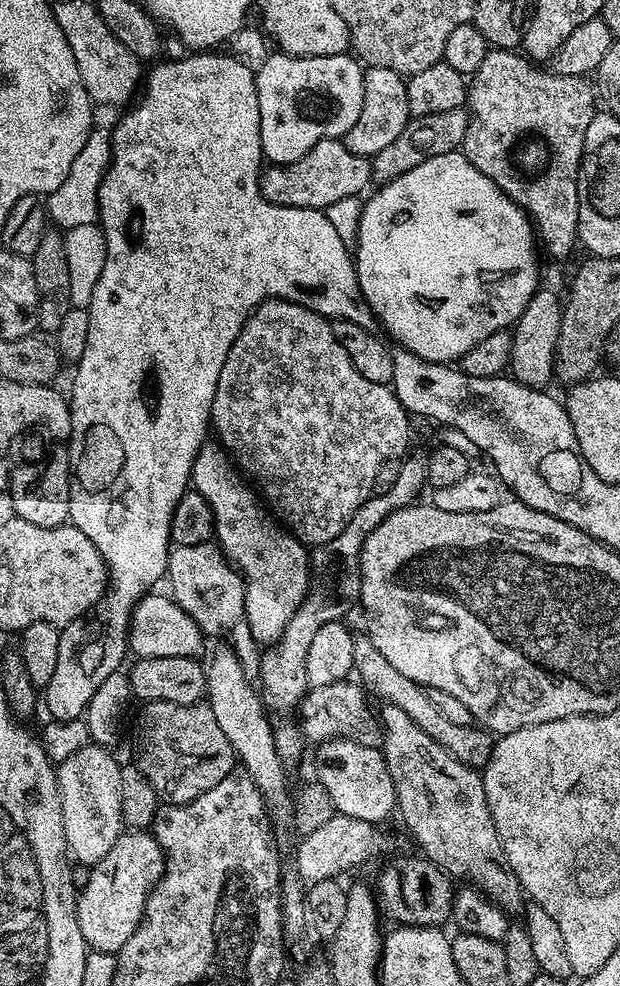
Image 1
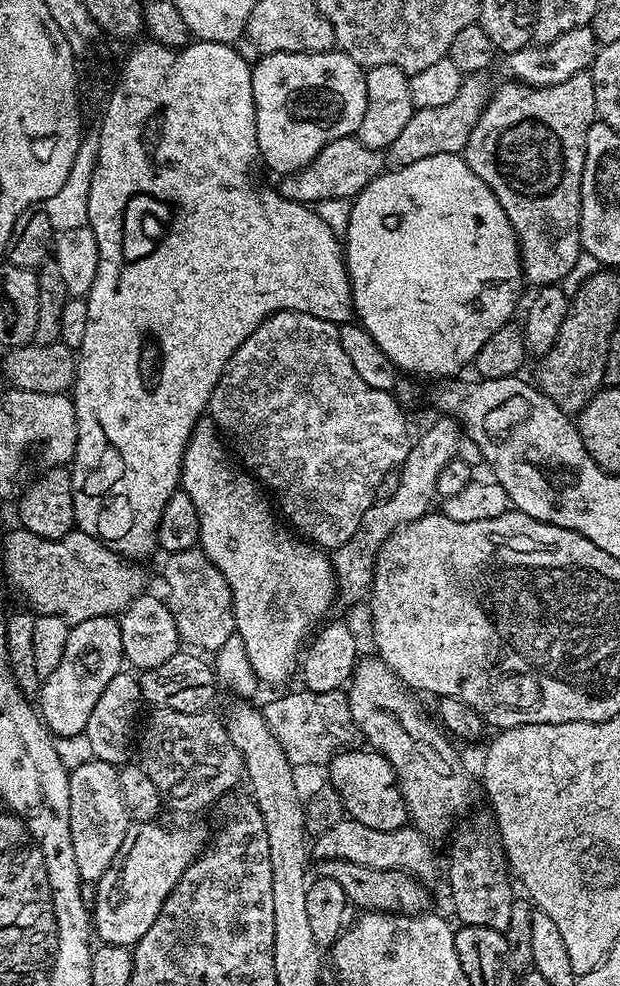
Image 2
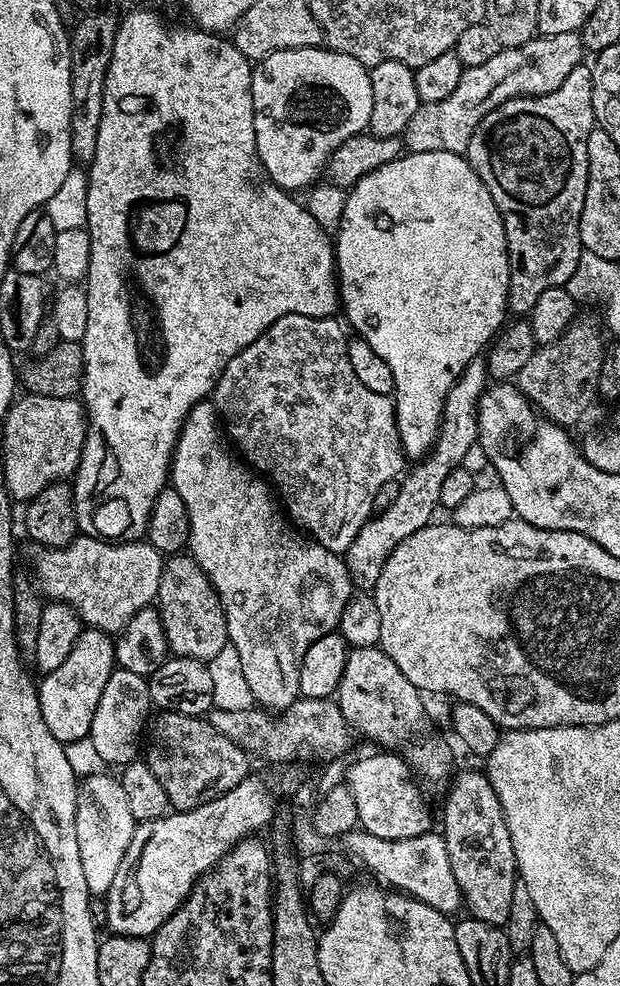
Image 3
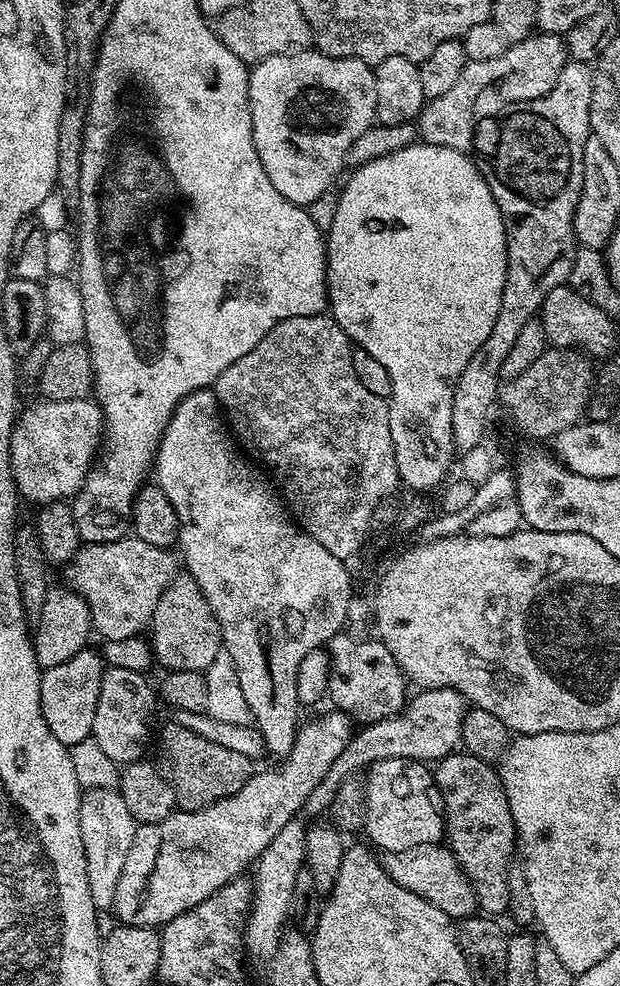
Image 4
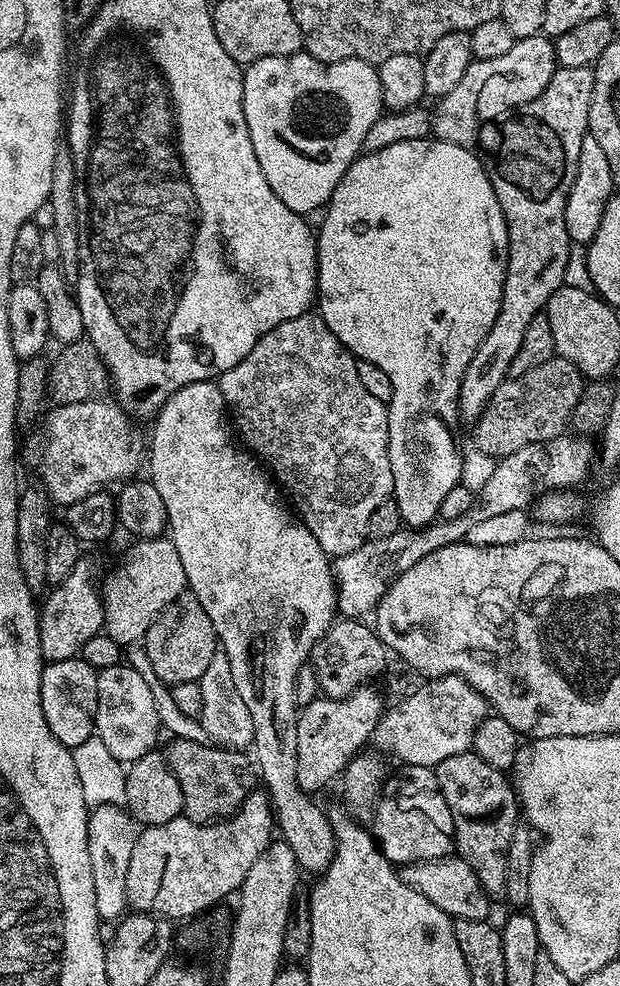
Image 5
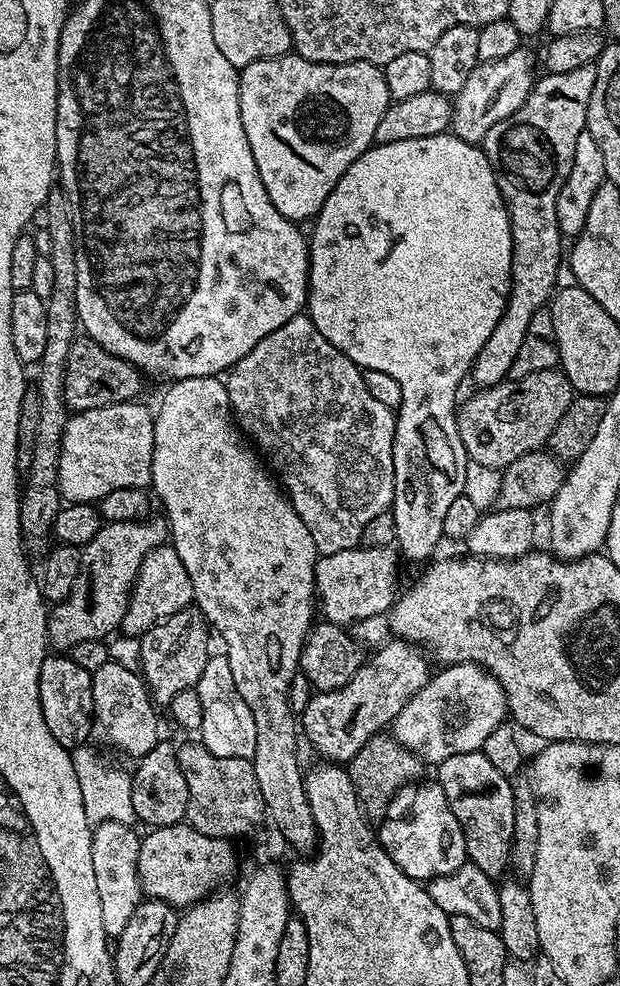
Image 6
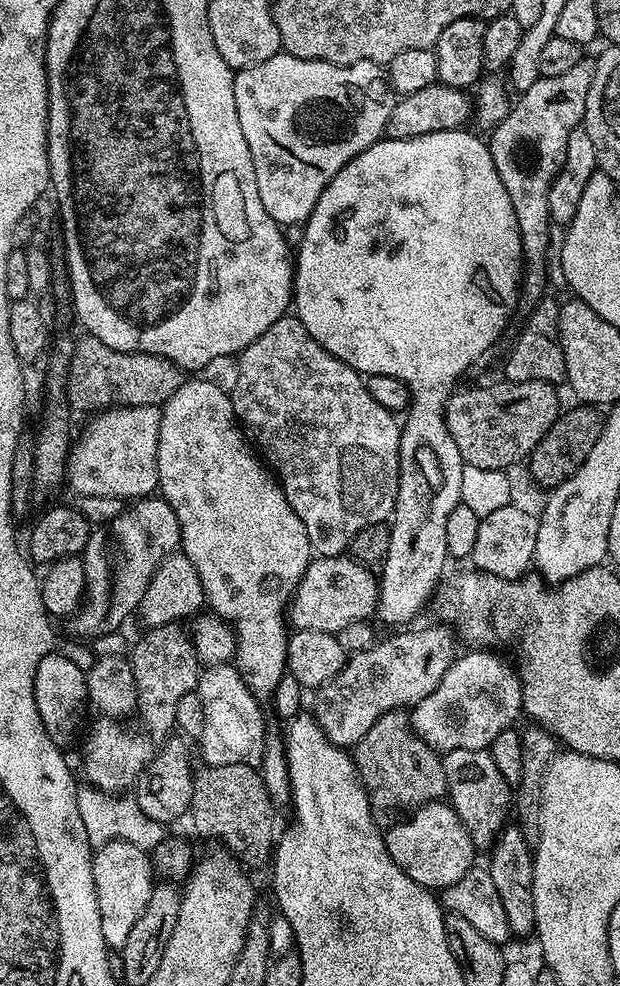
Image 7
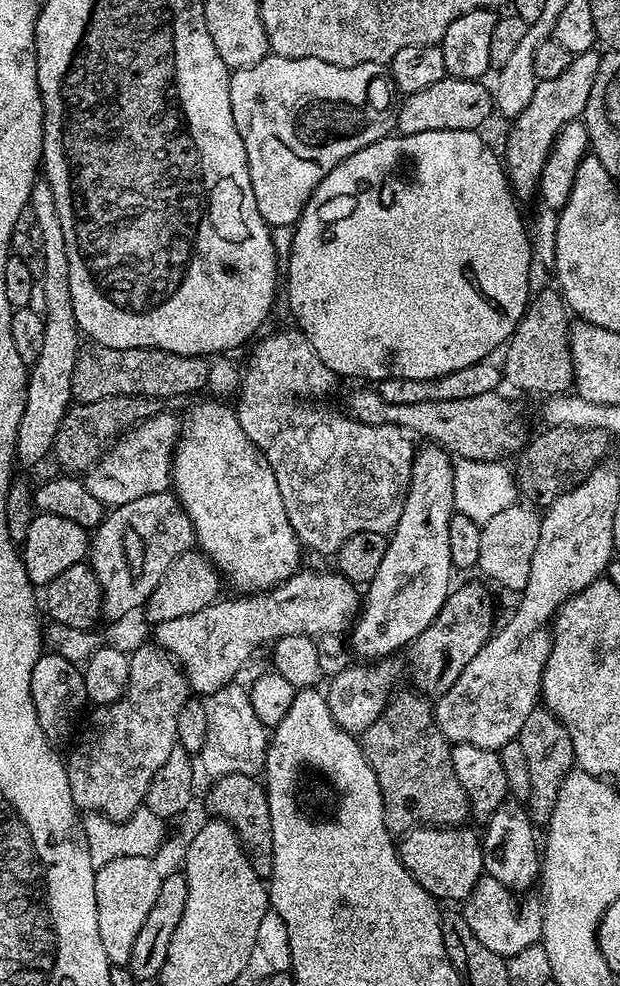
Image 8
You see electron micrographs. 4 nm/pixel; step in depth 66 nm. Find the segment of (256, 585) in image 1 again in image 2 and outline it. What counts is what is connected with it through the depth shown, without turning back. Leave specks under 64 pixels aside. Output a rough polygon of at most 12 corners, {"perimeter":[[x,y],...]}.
{"perimeter":[[211,418],[180,488],[261,685],[286,683],[337,599]]}

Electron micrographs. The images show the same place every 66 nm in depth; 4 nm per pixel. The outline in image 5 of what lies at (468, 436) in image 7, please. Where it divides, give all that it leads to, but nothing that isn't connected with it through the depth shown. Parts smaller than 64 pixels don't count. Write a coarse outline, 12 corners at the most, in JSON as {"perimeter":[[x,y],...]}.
{"perimeter":[[555,355],[505,378],[474,425],[499,458],[569,427],[586,377]]}

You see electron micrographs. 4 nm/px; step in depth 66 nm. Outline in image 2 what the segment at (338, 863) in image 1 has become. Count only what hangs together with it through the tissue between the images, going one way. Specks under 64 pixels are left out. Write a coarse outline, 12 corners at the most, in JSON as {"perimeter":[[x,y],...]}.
{"perimeter":[[345,818],[315,837],[320,860],[436,876],[433,841],[411,826]]}

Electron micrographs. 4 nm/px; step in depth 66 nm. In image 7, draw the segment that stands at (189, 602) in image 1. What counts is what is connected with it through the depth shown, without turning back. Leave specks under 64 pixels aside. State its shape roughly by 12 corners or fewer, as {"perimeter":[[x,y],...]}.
{"perimeter":[[179,623],[130,648],[136,712],[156,742],[175,729],[202,661]]}

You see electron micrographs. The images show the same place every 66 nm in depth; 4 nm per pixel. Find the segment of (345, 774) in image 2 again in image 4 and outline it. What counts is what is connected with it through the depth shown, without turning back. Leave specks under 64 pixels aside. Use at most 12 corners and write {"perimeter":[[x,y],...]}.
{"perimeter":[[386,758],[364,780],[381,853],[445,839],[427,763]]}

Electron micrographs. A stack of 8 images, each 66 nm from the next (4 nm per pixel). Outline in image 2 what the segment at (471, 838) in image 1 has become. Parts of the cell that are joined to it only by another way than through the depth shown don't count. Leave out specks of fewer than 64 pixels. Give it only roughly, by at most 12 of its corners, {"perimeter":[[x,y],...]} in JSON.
{"perimeter":[[379,655],[346,685],[411,827],[439,842],[471,806],[457,745]]}

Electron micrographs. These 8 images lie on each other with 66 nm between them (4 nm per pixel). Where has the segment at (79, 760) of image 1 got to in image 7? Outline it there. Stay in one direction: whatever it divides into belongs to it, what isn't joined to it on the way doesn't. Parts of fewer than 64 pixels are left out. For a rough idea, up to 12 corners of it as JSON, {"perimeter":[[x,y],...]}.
{"perimeter":[[114,840],[92,873],[109,949],[130,938],[154,887],[147,851]]}

